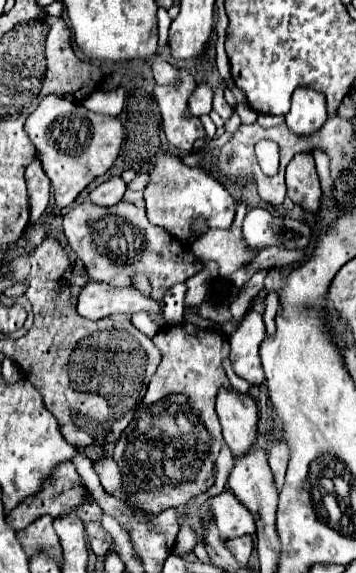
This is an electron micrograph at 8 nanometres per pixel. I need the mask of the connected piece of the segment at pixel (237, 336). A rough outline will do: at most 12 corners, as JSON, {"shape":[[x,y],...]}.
{"shape":[[263,301],[229,335],[233,371],[263,383]]}

